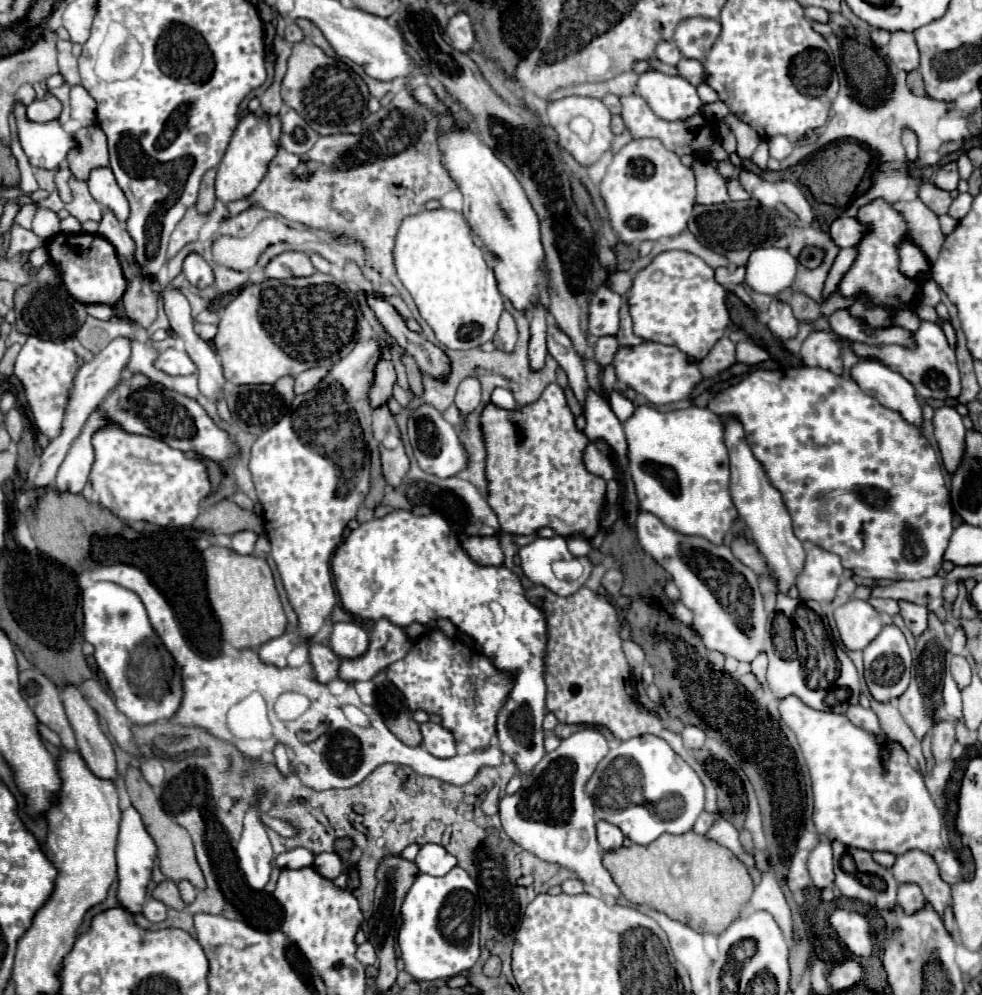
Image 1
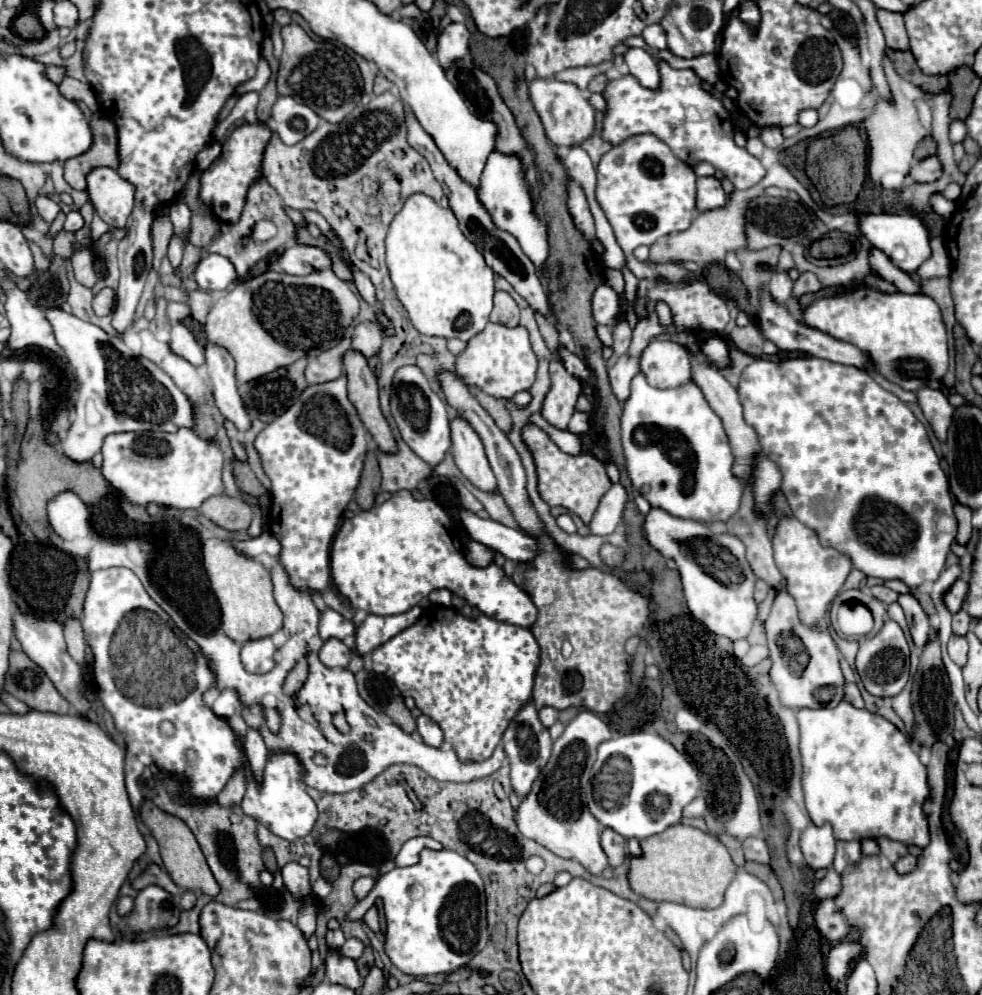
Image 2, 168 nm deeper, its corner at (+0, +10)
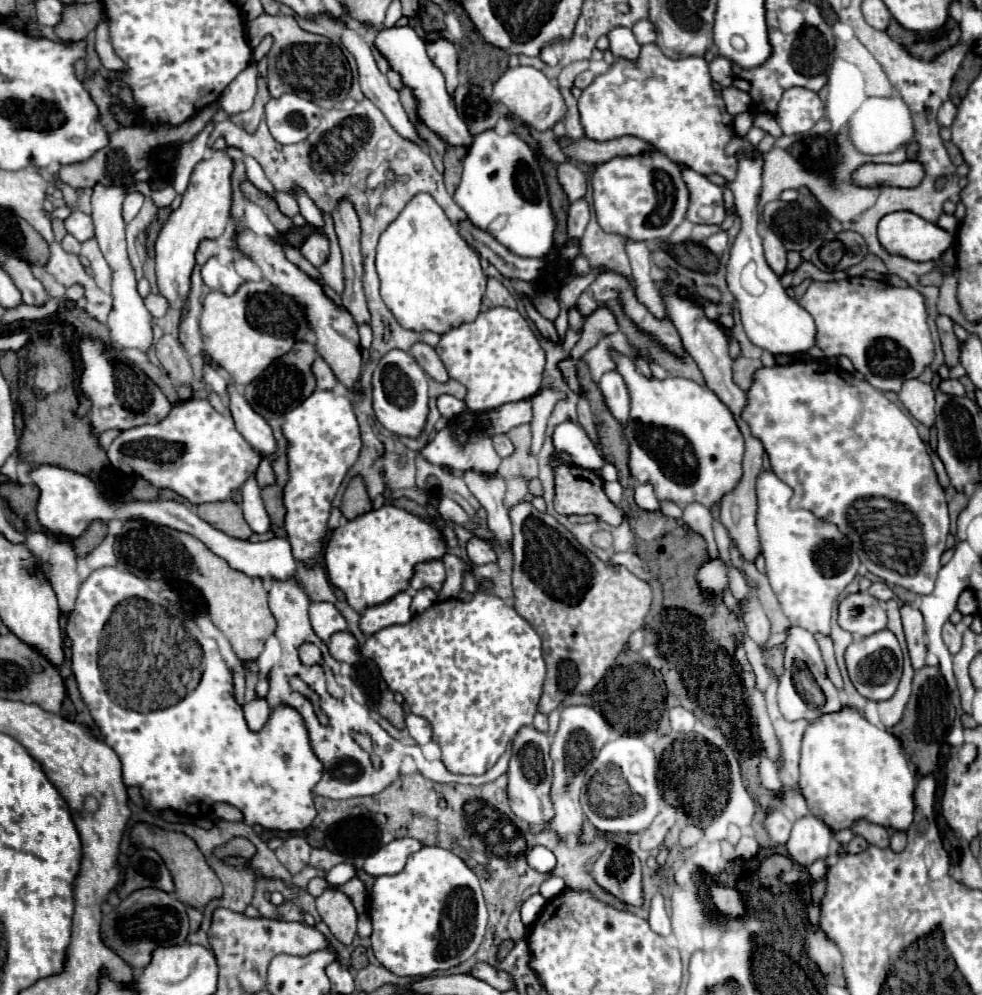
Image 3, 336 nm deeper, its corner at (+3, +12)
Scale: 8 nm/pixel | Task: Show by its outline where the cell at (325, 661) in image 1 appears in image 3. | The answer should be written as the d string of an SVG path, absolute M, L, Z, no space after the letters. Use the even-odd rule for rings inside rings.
M347 631L345 633L335 633L329 639L327 647L329 647L331 657L337 659L337 661L343 661L343 663L351 663L353 665L361 657L355 637L351 633L347 633Z

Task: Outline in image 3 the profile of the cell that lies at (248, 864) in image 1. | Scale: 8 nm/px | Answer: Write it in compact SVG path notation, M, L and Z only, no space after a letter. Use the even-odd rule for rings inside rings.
M253 699L251 703L245 703L243 713L245 713L245 721L247 721L249 729L251 731L261 731L263 725L267 723L269 715L271 715L271 709L269 709L265 699Z

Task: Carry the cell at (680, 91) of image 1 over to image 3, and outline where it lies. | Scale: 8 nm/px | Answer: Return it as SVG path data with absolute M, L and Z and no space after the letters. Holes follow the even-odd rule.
M617 27L609 33L609 49L615 55L615 59L629 59L629 61L637 61L641 45L637 43L635 35L631 29L627 27Z

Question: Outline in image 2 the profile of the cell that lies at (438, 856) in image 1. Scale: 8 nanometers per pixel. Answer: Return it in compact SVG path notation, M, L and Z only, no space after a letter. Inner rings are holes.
M414 837L408 839L402 849L396 853L394 863L396 867L406 867L406 865L414 865L418 861L418 855L422 849L442 849L442 845L438 841L434 841L432 837Z

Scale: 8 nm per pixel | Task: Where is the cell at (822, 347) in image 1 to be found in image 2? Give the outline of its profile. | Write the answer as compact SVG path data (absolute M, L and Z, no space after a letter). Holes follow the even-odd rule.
M858 285L840 295L816 299L802 309L802 317L808 325L856 345L880 375L904 391L918 391L932 379L940 381L948 371L948 343L940 307L924 293L882 293Z

